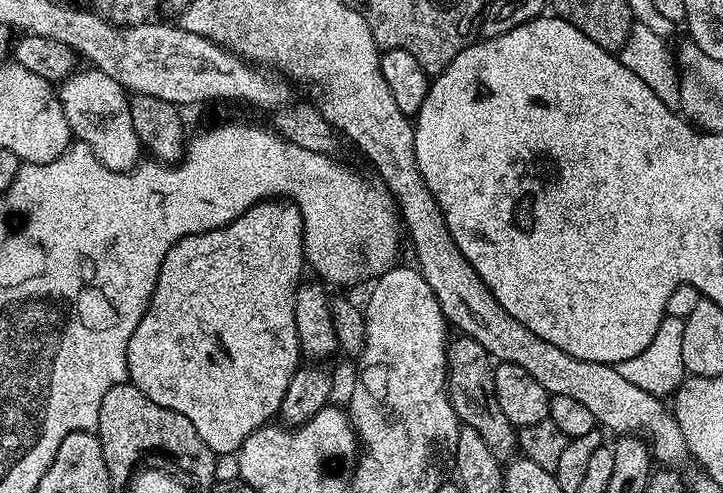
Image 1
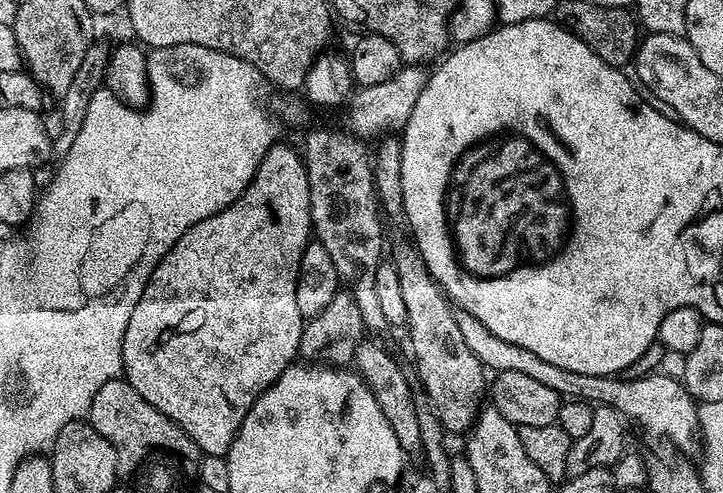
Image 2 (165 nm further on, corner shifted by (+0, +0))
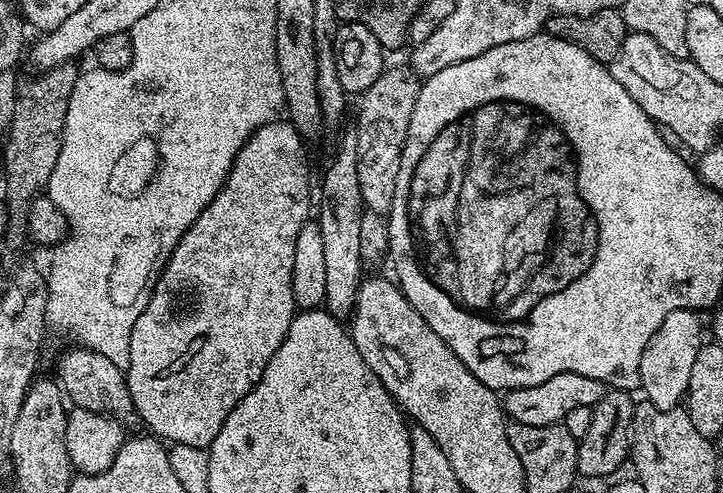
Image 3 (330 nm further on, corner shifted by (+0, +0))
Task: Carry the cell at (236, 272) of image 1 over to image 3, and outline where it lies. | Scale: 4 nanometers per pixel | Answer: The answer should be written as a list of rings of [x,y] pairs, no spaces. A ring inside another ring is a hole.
[[[277,118],[268,124],[263,124],[252,137],[244,143],[242,150],[234,158],[231,170],[218,194],[198,214],[194,226],[186,230],[186,234],[178,242],[173,250],[171,258],[156,277],[152,285],[152,297],[146,302],[146,310],[138,314],[138,322],[134,322],[134,330],[130,330],[130,366],[126,369],[128,377],[128,389],[132,399],[132,407],[137,417],[144,419],[144,424],[151,435],[167,442],[169,445],[185,444],[207,450],[218,438],[218,430],[222,430],[222,422],[250,394],[250,390],[262,378],[262,370],[274,358],[278,346],[286,338],[290,330],[290,322],[296,317],[297,307],[294,302],[294,290],[292,289],[292,275],[294,274],[294,242],[298,242],[298,230],[309,223],[308,216],[308,160],[304,157],[304,144],[299,132],[287,118]]]

